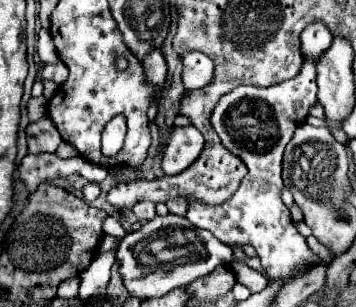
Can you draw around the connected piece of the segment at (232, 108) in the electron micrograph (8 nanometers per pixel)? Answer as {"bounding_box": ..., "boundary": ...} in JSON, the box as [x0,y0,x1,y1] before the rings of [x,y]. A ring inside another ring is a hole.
{"bounding_box":[187,59,321,279],"boundary":[[[305,59],[303,69],[295,79],[281,81],[271,87],[253,87],[241,85],[225,93],[211,113],[211,125],[221,137],[221,143],[241,157],[249,169],[235,197],[221,205],[205,205],[189,197],[187,219],[199,227],[211,231],[219,241],[227,245],[251,243],[257,249],[261,267],[269,279],[295,279],[309,271],[315,265],[321,265],[303,235],[295,229],[289,209],[281,201],[281,157],[285,145],[291,141],[293,131],[309,115],[309,107],[317,101],[317,83],[315,83],[315,63]]]}

